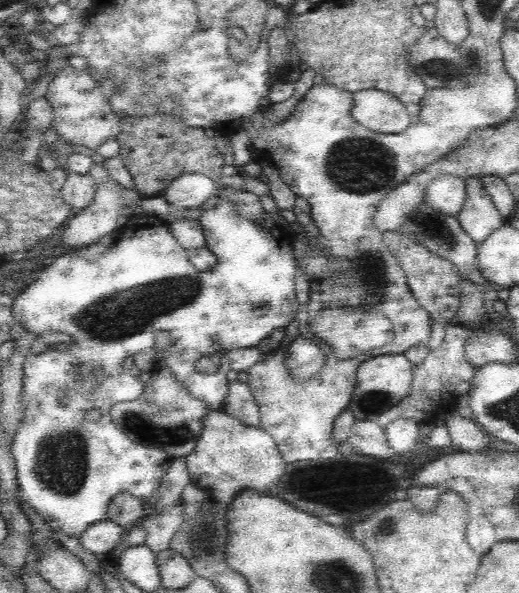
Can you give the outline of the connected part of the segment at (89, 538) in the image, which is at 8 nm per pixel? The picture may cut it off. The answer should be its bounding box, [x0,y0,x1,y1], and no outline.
[81,522,125,556]

